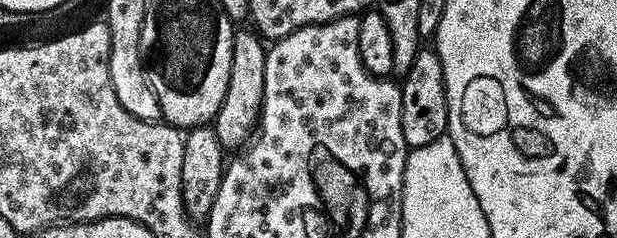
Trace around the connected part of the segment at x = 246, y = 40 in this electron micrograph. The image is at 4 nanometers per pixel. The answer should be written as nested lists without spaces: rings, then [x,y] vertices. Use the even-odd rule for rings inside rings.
[[[238,32],[234,36],[231,83],[227,87],[227,99],[223,99],[223,107],[215,122],[217,138],[226,151],[240,150],[254,136],[261,120],[261,108],[265,102],[267,59],[270,54],[265,50],[267,48],[266,42],[256,32],[248,32]]]

